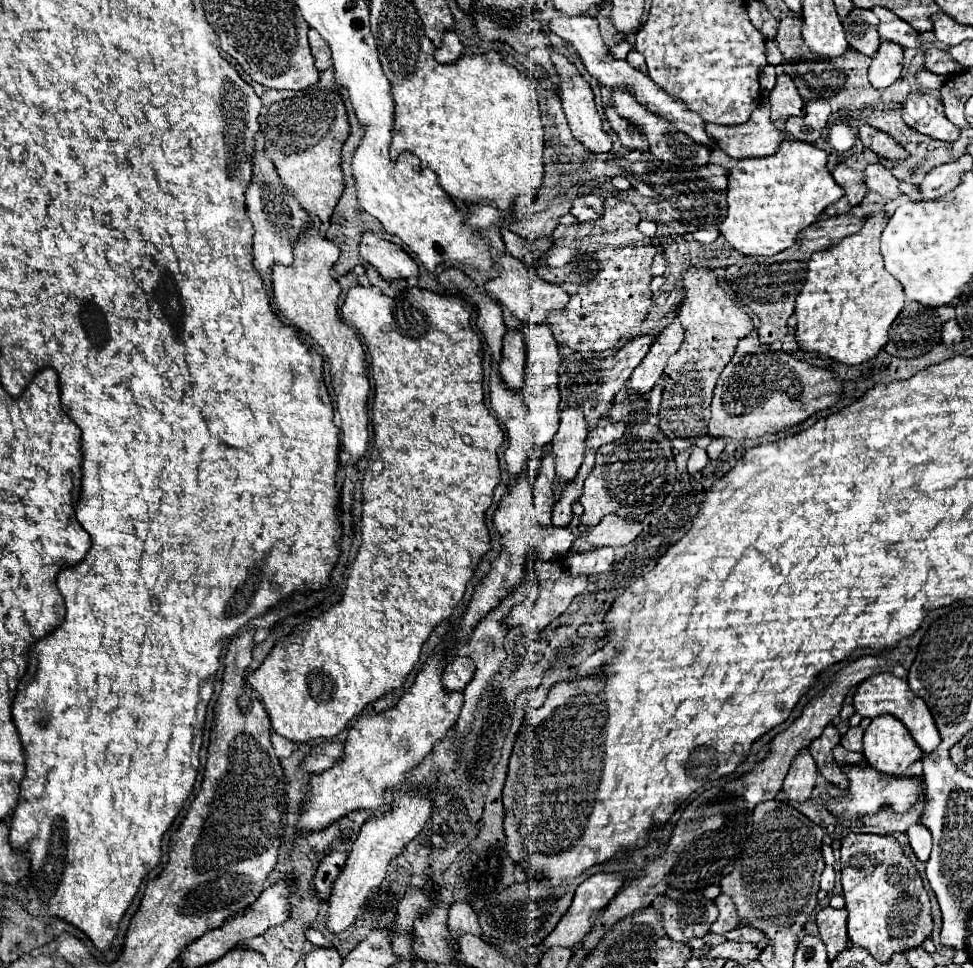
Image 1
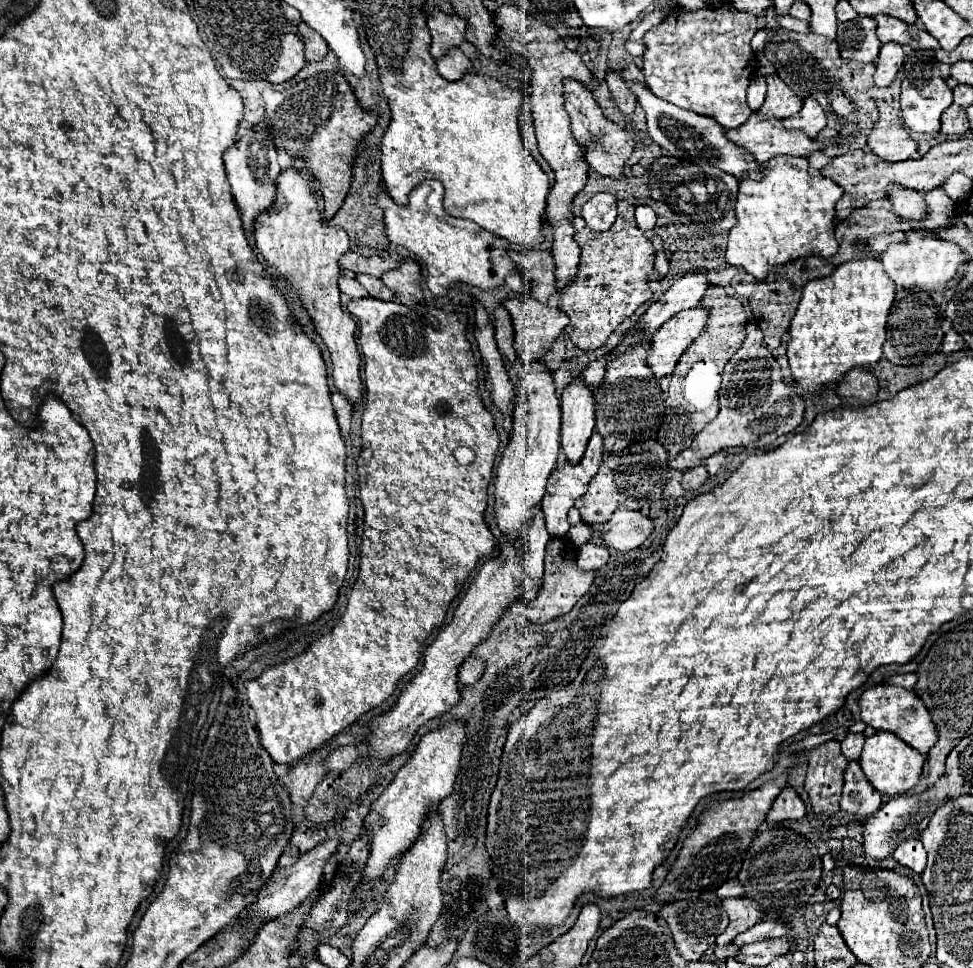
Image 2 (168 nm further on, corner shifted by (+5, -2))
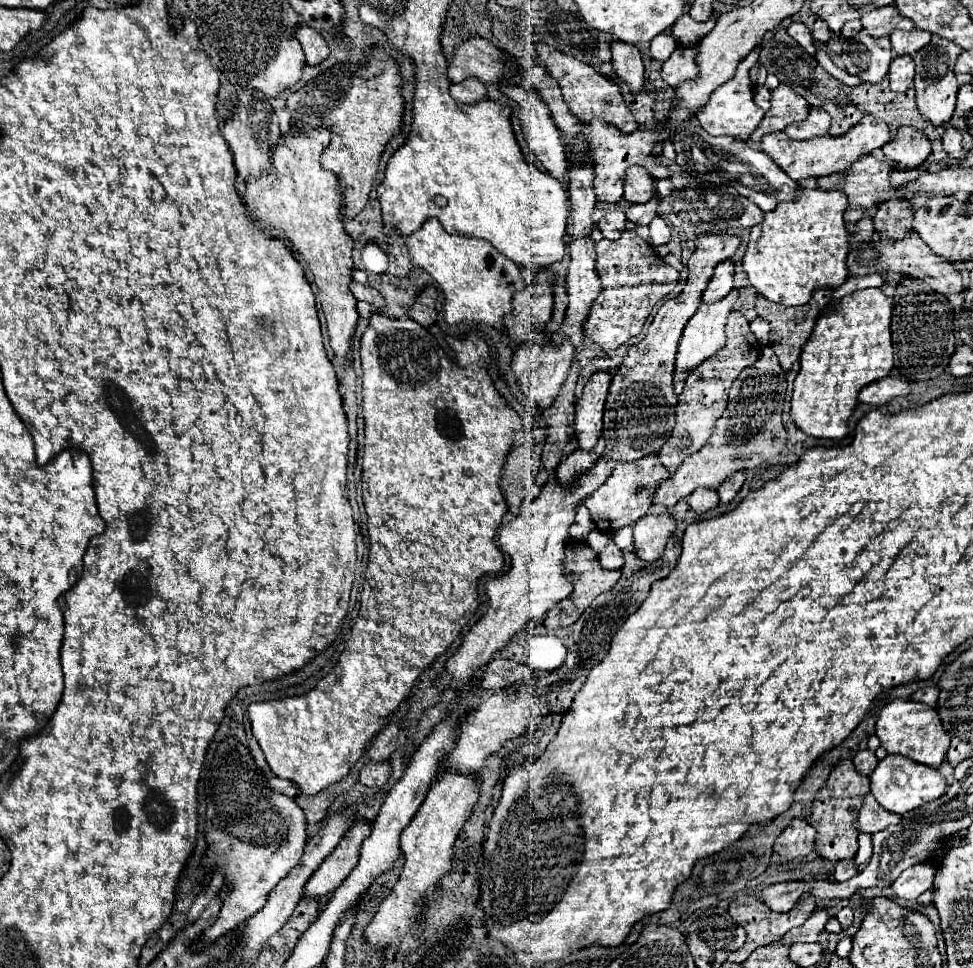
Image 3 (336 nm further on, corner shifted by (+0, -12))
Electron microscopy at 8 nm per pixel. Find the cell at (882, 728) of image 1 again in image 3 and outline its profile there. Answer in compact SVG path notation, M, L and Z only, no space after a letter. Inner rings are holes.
M887 754L885 760L879 762L877 770L871 774L871 794L885 810L895 814L905 814L913 808L919 808L927 802L941 798L945 794L945 788L947 788L947 780L935 768L929 768L925 764L895 754Z

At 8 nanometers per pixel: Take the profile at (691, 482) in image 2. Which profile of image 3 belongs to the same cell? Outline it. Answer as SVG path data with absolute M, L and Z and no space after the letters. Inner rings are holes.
M701 488L701 490L695 490L693 496L687 498L687 504L691 506L693 512L697 514L703 514L711 508L715 508L719 504L719 496L715 490L709 490L709 488Z

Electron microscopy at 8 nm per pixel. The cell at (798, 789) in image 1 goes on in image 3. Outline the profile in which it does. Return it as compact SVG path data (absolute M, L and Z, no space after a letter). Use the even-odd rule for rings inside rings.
M795 818L789 828L781 832L775 842L775 852L783 862L793 862L795 858L805 858L815 852L815 830L805 820Z

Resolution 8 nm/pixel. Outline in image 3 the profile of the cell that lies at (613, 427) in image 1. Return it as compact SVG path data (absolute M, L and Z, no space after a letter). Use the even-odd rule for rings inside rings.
M599 438L599 442L595 444L593 450L573 450L569 456L565 456L557 468L557 478L561 482L573 482L575 474L581 474L581 470L589 470L589 466L593 466L593 462L597 462L597 458L601 458L601 454L605 452L605 440Z

